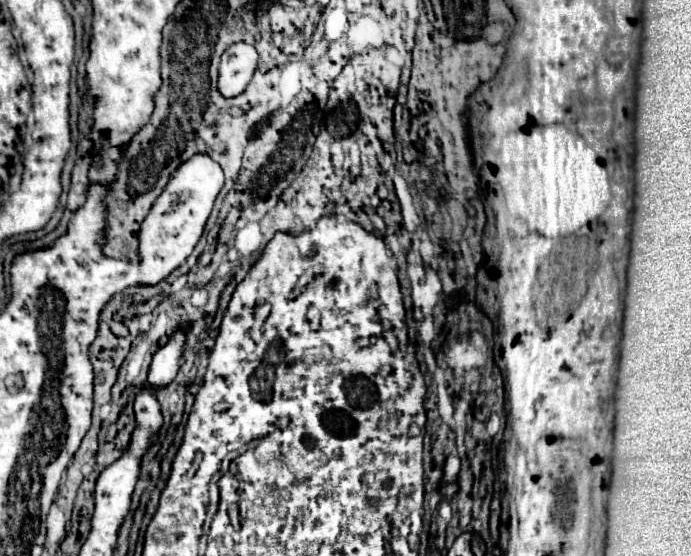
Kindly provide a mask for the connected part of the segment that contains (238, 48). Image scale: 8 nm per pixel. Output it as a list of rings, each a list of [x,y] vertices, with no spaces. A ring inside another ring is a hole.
[[[246,42],[234,43],[221,56],[218,89],[224,98],[234,98],[246,90],[258,64],[258,52]]]

